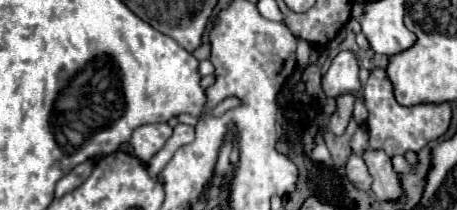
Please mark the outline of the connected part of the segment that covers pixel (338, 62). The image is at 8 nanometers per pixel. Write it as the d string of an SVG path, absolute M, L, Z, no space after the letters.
M343 50L333 58L331 68L323 78L323 90L331 98L339 96L341 92L353 92L355 96L359 96L359 64L353 52Z

